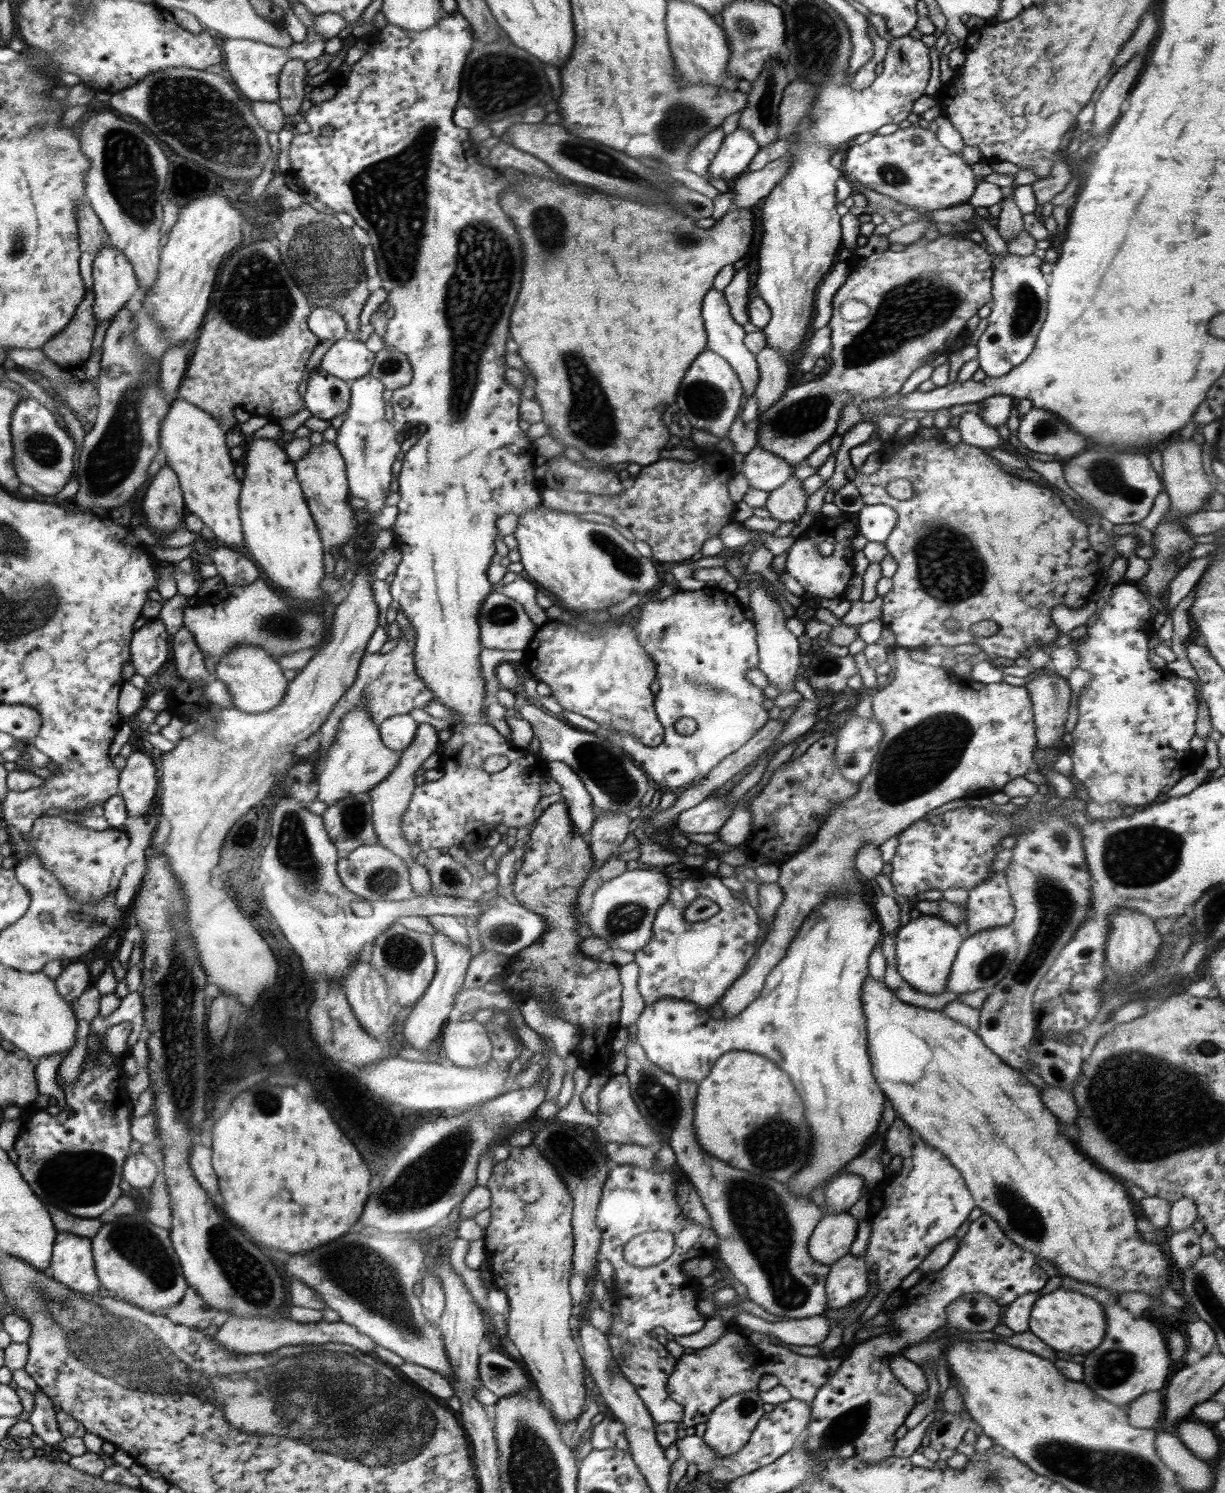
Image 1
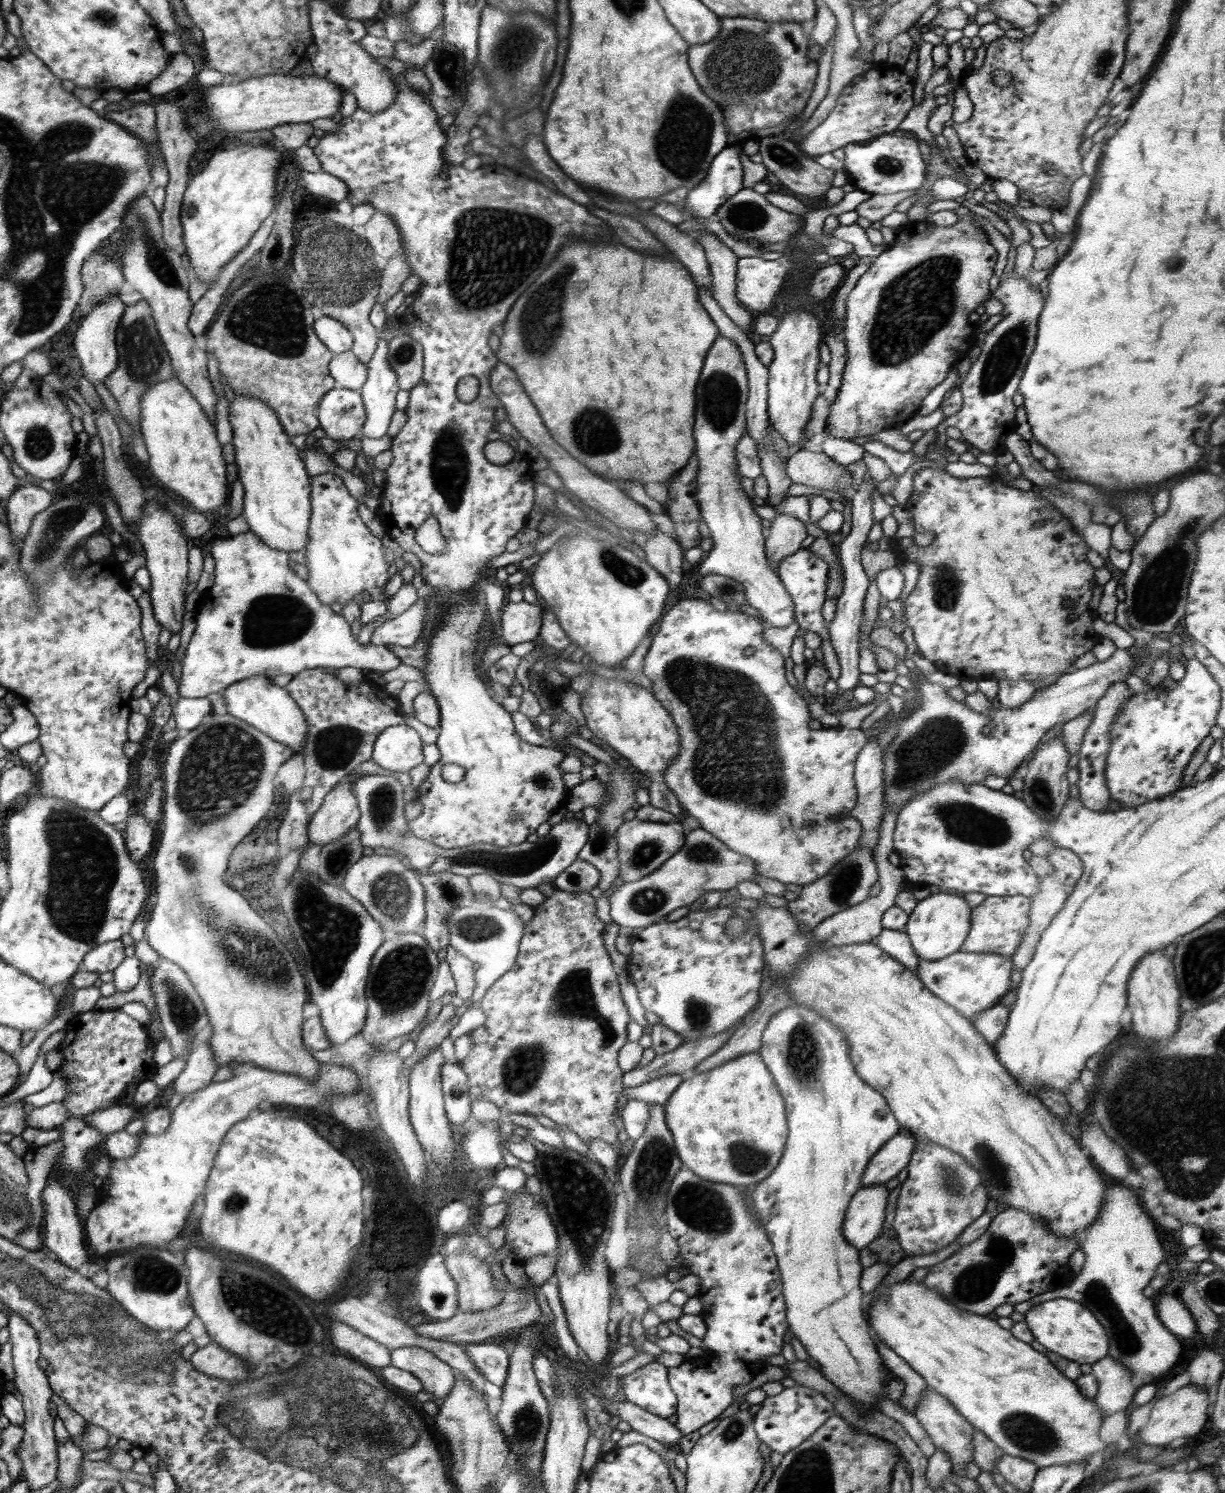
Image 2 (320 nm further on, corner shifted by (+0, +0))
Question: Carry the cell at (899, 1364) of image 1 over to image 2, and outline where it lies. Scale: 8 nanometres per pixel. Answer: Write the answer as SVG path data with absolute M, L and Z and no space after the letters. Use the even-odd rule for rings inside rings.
M929 1386L925 1390L923 1399L918 1403L914 1415L932 1439L936 1449L944 1451L950 1457L952 1472L960 1477L964 1477L965 1474L962 1472L962 1469L966 1467L966 1463L972 1461L972 1434L974 1433L974 1427L964 1416L957 1412L947 1398L938 1394L934 1389L929 1388Z

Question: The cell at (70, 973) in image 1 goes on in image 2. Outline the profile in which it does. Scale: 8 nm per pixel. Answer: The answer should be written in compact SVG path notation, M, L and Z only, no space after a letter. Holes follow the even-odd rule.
M121 940L104 942L86 953L81 970L103 974L113 972L124 961L124 944Z

